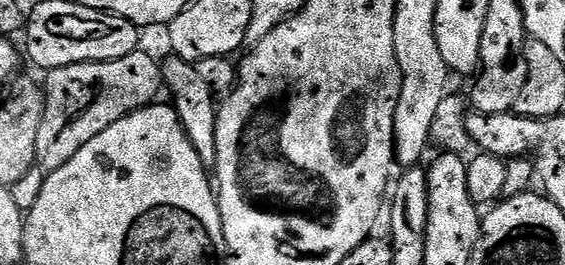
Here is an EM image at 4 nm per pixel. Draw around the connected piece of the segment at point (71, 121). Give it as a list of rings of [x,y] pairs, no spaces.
[[[138,52],[128,54],[119,60],[110,62],[80,62],[64,66],[58,70],[50,70],[44,75],[43,93],[45,96],[45,115],[43,124],[39,128],[39,140],[37,141],[36,165],[42,166],[47,172],[63,168],[83,144],[95,140],[99,132],[107,132],[111,124],[123,120],[127,115],[141,110],[144,106],[158,101],[157,93],[162,93],[161,62],[153,59],[151,55]]]

